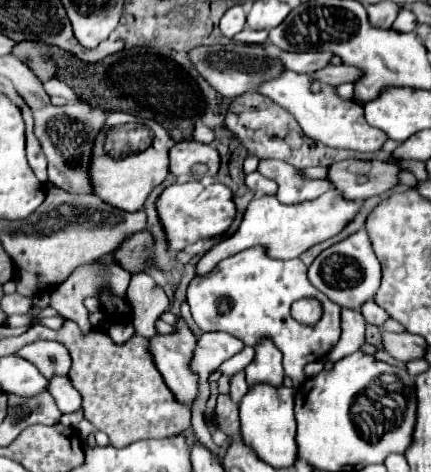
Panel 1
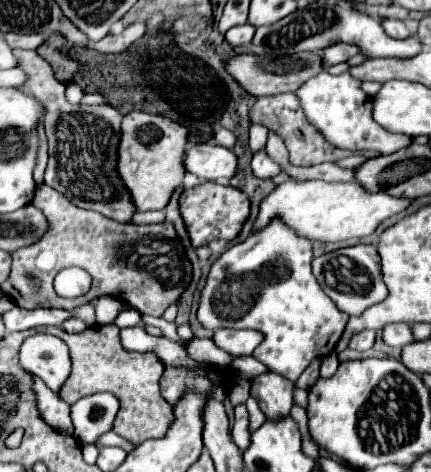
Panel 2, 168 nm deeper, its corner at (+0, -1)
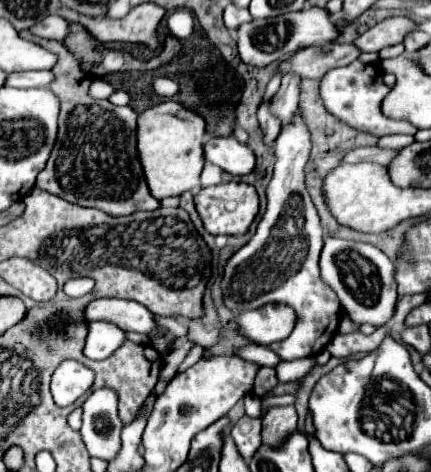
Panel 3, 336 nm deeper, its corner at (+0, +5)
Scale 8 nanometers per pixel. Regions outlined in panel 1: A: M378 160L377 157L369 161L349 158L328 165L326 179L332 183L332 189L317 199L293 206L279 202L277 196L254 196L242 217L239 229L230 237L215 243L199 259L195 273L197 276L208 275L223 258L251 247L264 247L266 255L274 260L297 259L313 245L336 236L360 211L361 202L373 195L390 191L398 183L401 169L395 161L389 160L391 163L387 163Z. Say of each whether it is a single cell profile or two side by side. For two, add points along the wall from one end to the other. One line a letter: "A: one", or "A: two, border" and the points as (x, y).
A: two, border (332, 188), (336, 189), (345, 198), (360, 203)

